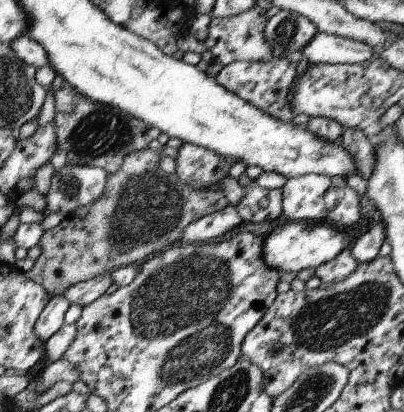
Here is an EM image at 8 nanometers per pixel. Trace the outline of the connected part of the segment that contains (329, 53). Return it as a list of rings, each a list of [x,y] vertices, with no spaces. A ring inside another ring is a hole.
[[[317,32],[301,50],[309,64],[361,64],[375,58],[375,52],[361,42]]]

